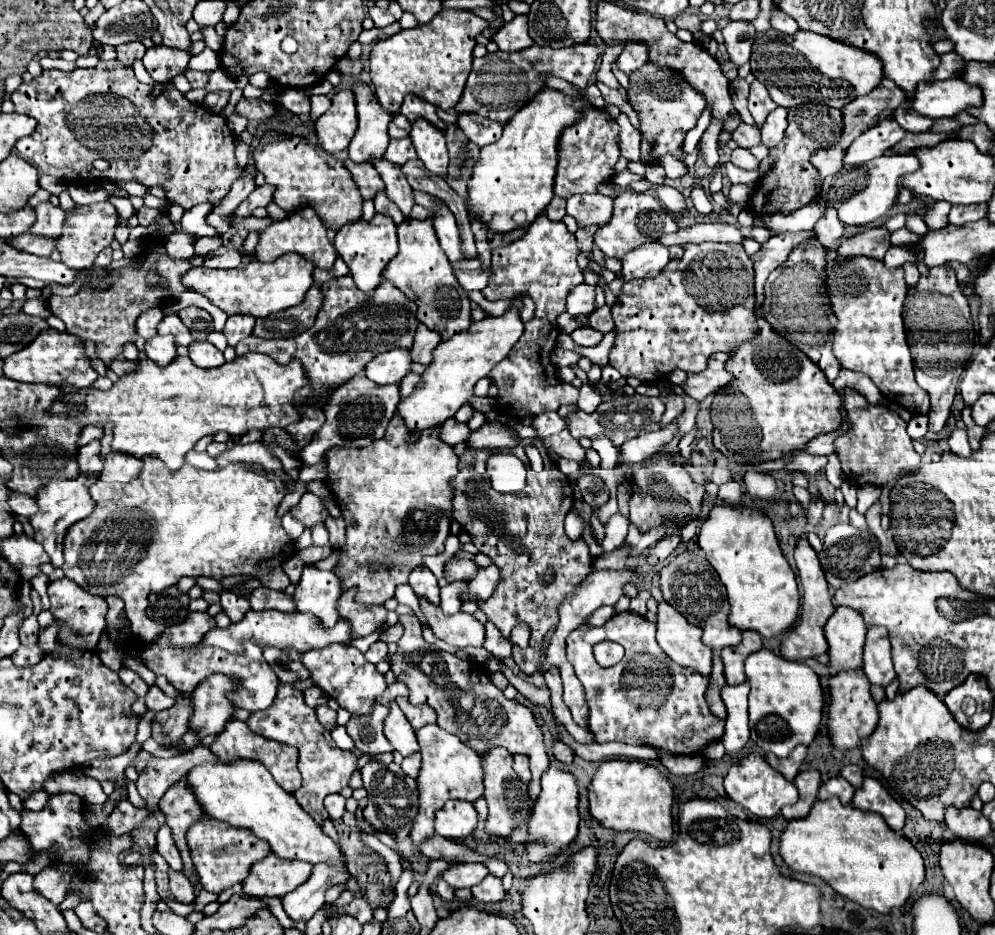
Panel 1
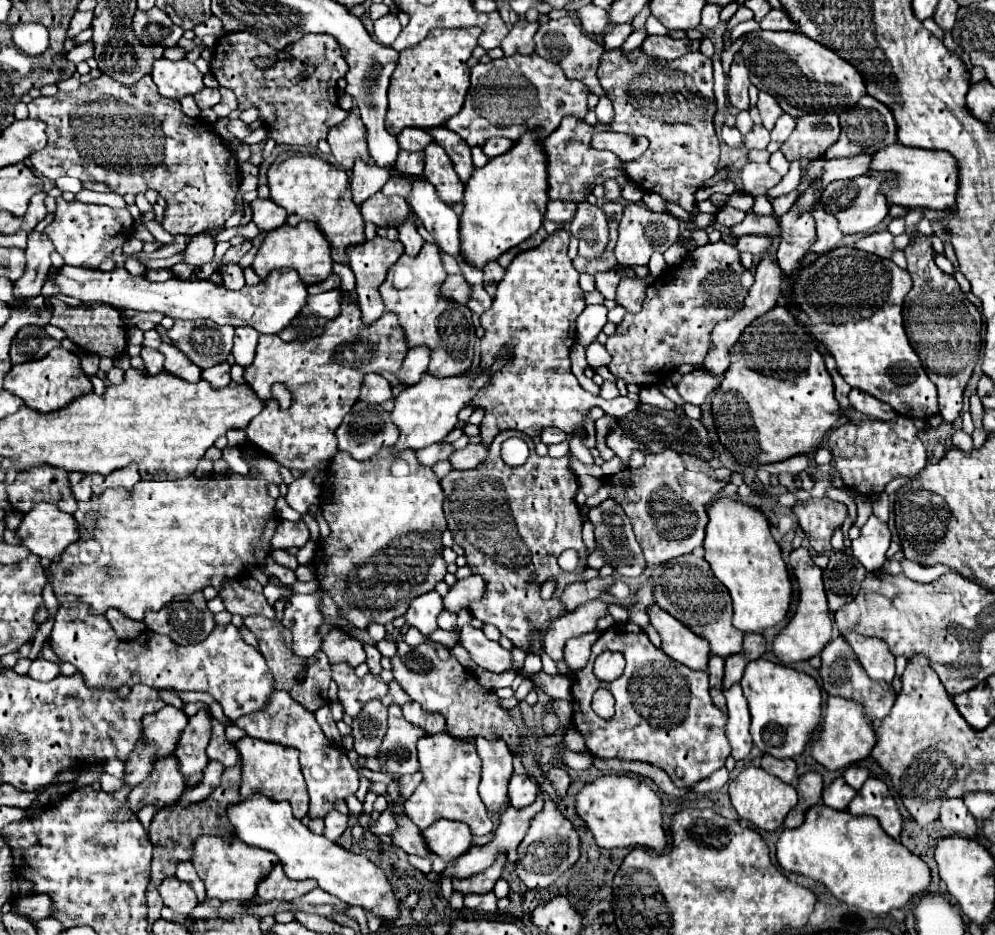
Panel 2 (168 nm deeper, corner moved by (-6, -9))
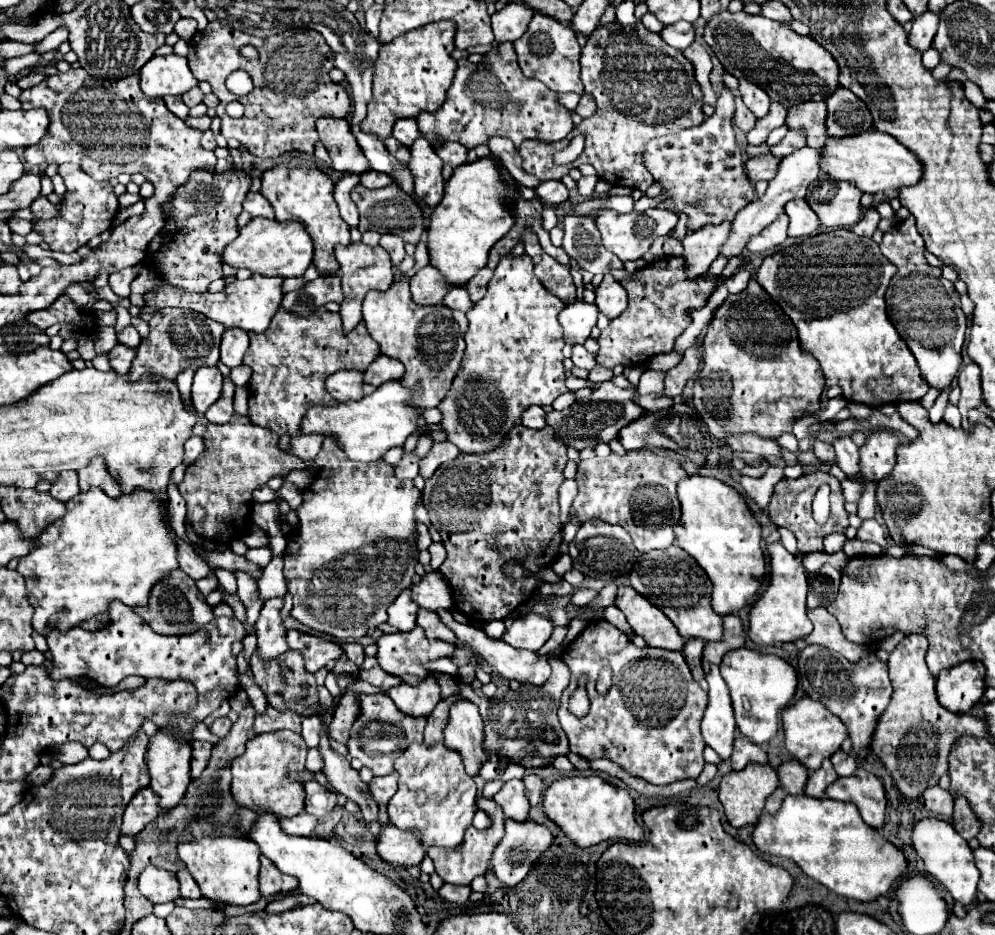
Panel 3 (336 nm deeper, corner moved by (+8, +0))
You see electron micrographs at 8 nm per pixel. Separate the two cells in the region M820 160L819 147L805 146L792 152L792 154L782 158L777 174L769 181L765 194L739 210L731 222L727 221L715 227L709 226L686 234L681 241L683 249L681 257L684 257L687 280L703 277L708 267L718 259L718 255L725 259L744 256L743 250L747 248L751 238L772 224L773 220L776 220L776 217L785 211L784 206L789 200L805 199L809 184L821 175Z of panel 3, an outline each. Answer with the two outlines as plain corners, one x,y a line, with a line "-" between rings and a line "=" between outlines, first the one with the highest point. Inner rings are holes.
809,146
800,148
782,158
777,174
769,181
765,194
736,213
735,218
731,221
728,239
721,245
719,256
725,259
744,256
743,250
747,248
751,238
757,236
766,226
772,224
773,220
776,220
776,217
785,211
784,206
789,200
805,199
809,184
817,180
818,176
821,175
820,160
819,147
=
727,221
715,227
705,227
686,234
682,238
681,257
684,257
685,277
694,280
703,277
708,267
718,259
721,245
728,239
731,222

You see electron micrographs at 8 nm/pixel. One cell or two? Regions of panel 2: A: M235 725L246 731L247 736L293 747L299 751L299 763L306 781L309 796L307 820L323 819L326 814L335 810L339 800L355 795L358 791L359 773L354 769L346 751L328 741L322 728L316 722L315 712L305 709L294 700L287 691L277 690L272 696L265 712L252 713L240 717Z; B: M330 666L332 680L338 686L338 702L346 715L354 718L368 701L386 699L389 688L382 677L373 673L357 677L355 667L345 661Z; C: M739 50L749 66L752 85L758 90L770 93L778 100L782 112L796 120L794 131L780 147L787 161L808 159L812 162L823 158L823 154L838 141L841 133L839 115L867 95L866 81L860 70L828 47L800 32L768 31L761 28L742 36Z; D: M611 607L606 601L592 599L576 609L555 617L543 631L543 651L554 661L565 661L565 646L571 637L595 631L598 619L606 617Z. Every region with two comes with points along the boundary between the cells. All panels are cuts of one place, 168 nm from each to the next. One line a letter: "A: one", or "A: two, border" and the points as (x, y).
A: one
B: one
C: two, border (838, 116), (832, 112), (826, 114), (814, 112), (804, 114), (796, 120)
D: one

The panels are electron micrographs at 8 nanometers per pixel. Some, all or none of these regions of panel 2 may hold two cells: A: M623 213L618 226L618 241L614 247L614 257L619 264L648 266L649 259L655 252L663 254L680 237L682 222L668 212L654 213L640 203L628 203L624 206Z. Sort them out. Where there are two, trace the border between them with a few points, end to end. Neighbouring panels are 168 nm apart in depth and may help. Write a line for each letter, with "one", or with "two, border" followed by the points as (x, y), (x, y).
A: one

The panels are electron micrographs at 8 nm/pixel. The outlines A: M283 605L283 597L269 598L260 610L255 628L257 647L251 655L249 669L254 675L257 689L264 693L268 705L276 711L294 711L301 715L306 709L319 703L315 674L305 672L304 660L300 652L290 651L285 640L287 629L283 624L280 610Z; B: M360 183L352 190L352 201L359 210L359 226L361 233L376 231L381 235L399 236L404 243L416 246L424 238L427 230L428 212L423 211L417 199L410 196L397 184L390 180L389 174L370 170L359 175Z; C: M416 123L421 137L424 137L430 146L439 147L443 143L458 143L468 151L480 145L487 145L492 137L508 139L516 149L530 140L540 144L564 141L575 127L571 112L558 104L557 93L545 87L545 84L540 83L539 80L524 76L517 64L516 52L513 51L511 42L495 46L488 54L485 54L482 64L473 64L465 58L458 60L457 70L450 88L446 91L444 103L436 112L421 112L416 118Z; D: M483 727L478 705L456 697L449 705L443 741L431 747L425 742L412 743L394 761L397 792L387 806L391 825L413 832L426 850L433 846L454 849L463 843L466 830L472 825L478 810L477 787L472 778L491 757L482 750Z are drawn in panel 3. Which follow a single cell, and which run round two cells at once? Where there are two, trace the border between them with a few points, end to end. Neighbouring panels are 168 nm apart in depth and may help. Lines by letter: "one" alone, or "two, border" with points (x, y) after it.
A: two, border (288, 648), (281, 656), (268, 660), (261, 659), (256, 652)
B: two, border (390, 180), (384, 187), (377, 188), (369, 188), (361, 183), (359, 184)
C: one
D: two, border (443, 741), (442, 743), (446, 747), (454, 750), (460, 756), (463, 769), (473, 776)

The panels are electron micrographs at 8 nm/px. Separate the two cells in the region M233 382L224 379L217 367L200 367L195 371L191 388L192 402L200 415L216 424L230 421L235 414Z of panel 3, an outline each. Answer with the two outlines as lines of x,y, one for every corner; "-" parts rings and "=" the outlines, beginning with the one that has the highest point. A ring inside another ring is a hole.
200,367
195,371
191,388
192,402
200,415
219,400
223,389
222,374
217,367
=
230,378
223,380
223,389
222,395
220,395
219,400
214,402
212,406
208,407
208,411
204,413
203,416
216,424
224,424
225,422
230,421
232,416
235,414
233,409
233,400
234,400
234,388
233,382

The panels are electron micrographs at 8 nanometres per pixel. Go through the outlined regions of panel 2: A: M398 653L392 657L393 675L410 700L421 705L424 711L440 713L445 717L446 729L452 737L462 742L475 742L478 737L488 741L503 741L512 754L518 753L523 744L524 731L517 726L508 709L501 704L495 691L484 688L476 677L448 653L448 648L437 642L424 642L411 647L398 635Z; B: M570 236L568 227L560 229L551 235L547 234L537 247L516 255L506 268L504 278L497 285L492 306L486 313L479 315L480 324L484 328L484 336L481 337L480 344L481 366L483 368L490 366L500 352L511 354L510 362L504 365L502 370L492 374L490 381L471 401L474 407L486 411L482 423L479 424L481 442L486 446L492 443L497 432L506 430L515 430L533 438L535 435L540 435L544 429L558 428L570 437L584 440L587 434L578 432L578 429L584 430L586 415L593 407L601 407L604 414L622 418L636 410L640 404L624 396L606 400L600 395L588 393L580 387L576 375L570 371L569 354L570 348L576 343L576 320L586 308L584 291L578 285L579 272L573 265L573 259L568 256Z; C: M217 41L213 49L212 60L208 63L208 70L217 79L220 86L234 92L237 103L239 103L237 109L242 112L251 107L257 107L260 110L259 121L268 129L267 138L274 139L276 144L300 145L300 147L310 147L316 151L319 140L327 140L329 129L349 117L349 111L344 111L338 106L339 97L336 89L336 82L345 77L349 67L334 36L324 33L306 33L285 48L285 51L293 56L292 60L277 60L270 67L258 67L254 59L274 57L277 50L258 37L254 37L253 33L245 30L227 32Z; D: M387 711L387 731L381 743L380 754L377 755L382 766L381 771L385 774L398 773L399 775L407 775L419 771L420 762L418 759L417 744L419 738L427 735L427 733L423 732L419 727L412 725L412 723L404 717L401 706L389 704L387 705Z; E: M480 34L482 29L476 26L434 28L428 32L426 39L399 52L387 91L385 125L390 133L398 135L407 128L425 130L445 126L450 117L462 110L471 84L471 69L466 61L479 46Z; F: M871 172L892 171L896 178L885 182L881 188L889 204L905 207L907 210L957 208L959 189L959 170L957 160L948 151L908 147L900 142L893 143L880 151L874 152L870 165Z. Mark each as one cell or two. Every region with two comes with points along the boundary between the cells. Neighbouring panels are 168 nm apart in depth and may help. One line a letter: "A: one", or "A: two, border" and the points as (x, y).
A: one
B: one
C: one
D: one
E: one
F: one

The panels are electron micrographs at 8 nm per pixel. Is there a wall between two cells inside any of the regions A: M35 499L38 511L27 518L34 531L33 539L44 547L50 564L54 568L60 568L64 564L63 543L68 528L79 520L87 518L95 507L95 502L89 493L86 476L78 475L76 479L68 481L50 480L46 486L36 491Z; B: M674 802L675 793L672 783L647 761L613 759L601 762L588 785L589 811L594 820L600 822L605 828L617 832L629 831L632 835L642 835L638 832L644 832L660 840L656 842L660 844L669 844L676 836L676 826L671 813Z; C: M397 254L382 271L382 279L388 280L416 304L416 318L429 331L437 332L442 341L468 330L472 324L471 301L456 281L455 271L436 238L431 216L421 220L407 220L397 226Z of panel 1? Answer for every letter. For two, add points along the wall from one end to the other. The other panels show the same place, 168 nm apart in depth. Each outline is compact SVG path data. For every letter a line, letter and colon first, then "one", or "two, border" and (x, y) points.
A: one
B: one
C: one

